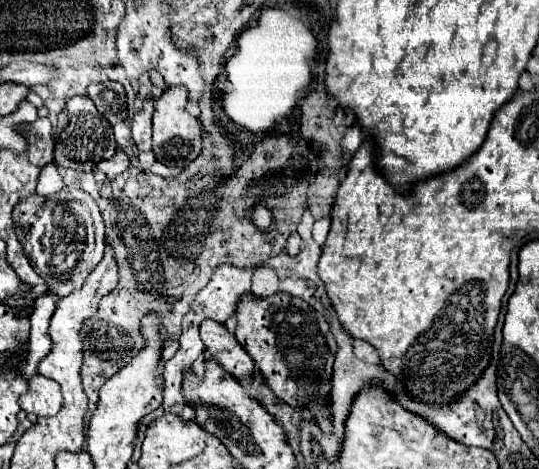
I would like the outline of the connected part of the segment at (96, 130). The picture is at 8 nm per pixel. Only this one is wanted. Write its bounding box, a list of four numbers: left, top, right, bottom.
[54,97,116,171]

